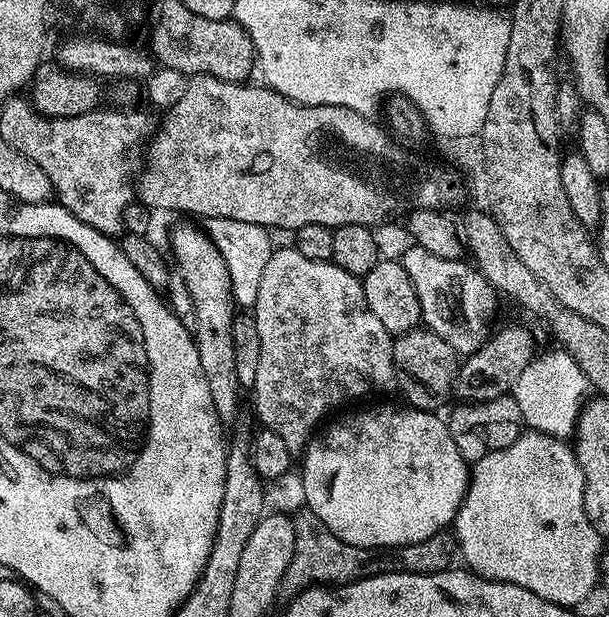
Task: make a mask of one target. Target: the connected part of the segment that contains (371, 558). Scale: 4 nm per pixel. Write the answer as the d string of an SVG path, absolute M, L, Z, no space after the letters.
M305 507L299 508L292 520L296 531L296 543L292 563L288 563L288 571L282 577L283 590L290 595L297 595L304 589L317 586L319 583L345 583L357 581L367 573L439 573L451 568L453 557L456 557L456 541L449 532L443 531L411 545L394 545L391 549L361 549L355 545L344 543L316 514Z

